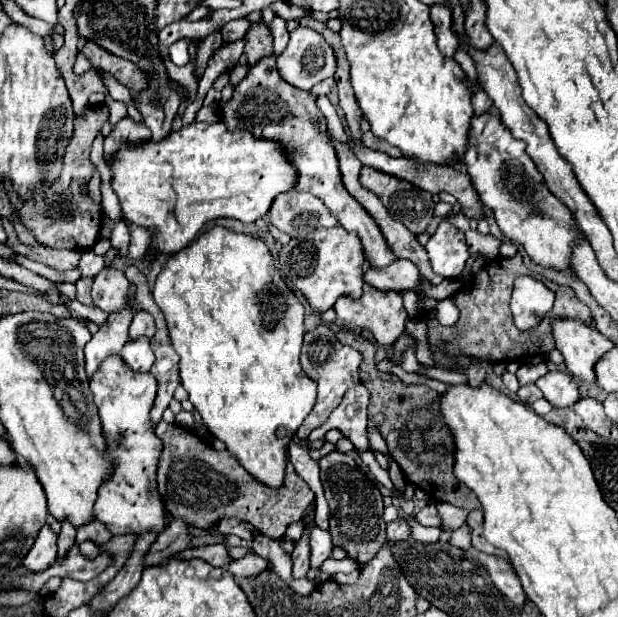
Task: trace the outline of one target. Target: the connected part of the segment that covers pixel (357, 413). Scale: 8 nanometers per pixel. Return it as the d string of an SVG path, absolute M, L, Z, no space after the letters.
M363 384L351 388L349 392L345 392L345 400L341 400L341 404L331 412L329 420L323 426L319 426L317 430L311 432L309 440L311 442L321 440L327 430L337 428L345 436L351 438L357 452L371 450L369 440L367 440L367 430L365 430L365 426L367 426L367 406L369 406L369 390Z

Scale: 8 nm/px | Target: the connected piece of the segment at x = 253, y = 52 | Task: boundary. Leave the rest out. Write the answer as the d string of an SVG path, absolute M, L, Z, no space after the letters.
M253 24L249 28L249 32L245 34L247 46L245 46L245 54L247 54L247 62L249 66L257 64L261 58L265 56L273 56L273 36L269 32L269 28L265 24Z

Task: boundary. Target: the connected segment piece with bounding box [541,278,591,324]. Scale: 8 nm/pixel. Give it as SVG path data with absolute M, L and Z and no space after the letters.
M541 278L541 282L555 292L555 304L553 304L551 314L549 314L549 320L579 318L579 320L585 320L587 324L591 324L591 310L581 300L577 300L577 296L573 294L573 290L569 286L553 284L547 278Z

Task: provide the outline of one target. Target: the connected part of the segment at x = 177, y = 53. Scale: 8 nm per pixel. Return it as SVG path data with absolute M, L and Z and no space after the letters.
M183 38L173 43L173 46L169 47L169 54L171 54L171 60L177 66L185 66L191 57L188 50L189 41L187 38Z

